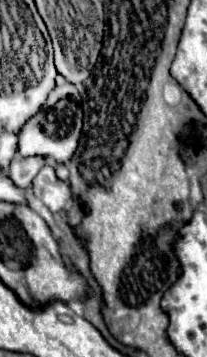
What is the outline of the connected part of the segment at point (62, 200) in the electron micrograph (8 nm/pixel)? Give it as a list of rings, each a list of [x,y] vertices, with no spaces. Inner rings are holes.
[[[44,166],[38,176],[34,178],[34,186],[32,186],[34,194],[38,200],[42,200],[48,210],[52,214],[56,212],[62,212],[70,200],[70,188],[66,182],[60,182],[54,174],[54,168],[52,166]]]

